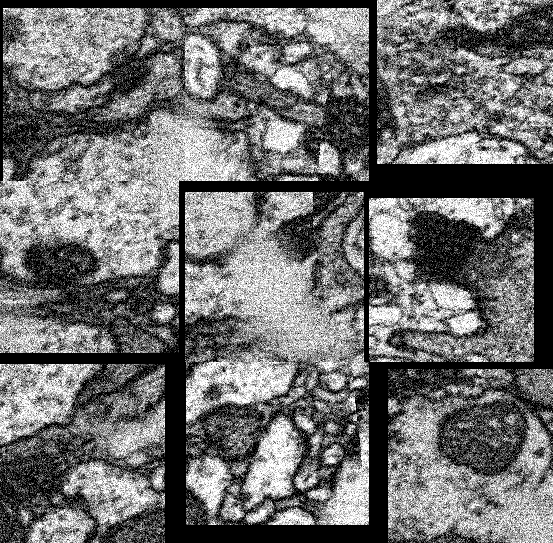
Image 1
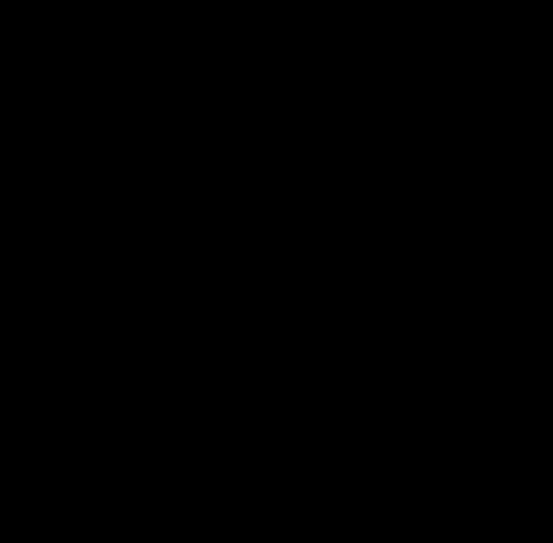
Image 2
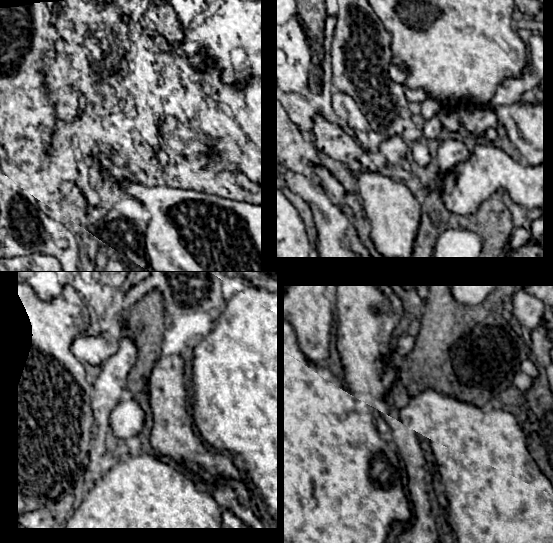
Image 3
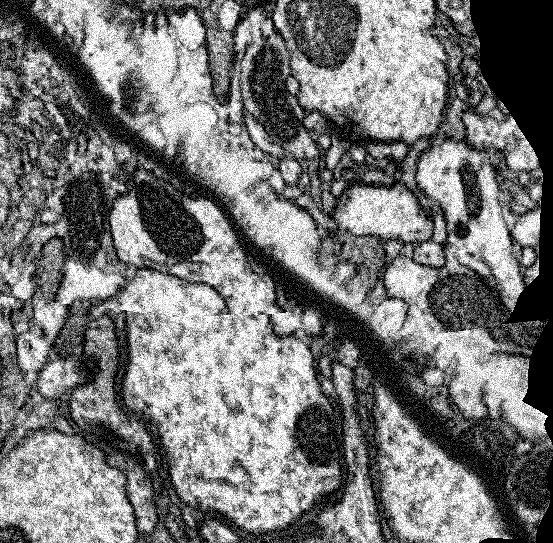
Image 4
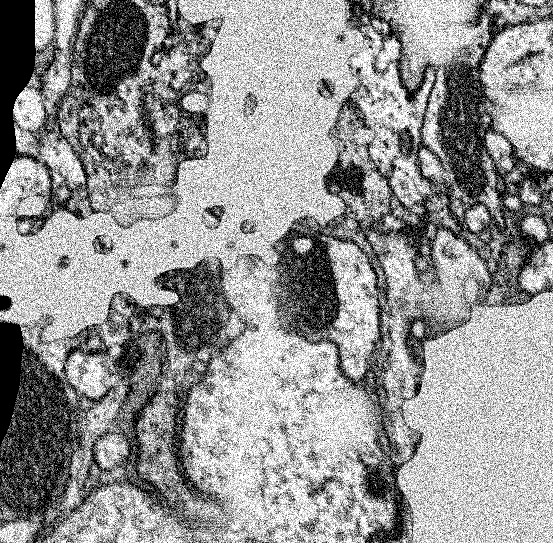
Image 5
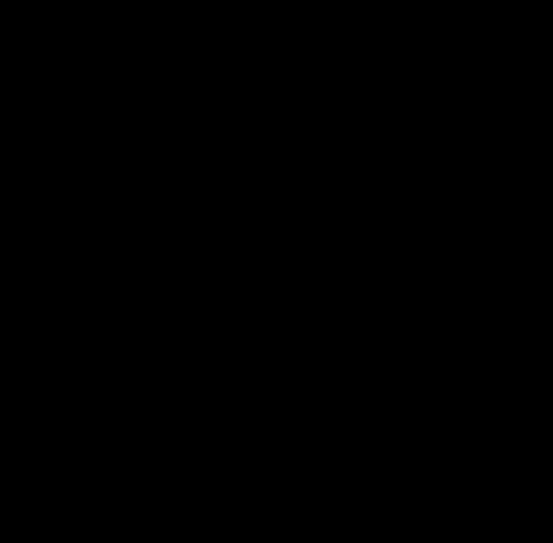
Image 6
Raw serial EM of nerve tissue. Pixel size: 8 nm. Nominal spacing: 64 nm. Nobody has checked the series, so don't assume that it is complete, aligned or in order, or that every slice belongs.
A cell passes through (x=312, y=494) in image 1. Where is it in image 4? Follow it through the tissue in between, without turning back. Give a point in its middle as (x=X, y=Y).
(x=397, y=152)

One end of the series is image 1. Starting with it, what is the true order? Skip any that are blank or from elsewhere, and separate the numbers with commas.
1, 4, 3, 5

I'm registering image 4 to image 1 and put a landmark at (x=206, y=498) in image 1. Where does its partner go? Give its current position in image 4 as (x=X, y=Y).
(x=423, y=278)

